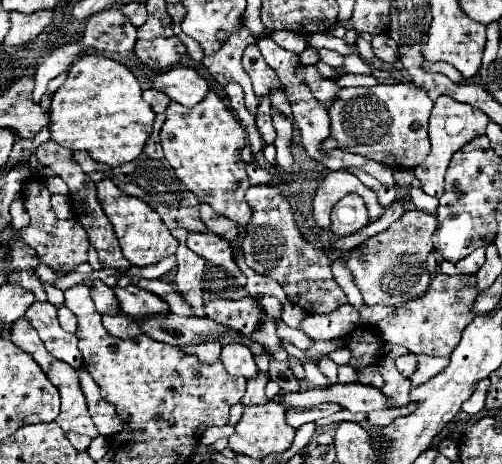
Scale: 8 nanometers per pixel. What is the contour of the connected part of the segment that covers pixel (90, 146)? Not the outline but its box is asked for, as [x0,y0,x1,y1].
[49,55,155,167]

